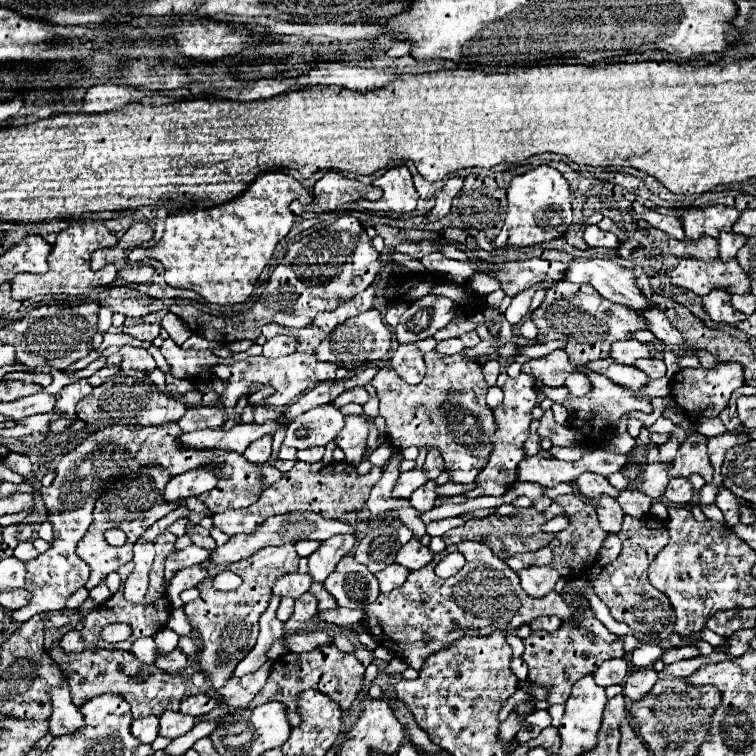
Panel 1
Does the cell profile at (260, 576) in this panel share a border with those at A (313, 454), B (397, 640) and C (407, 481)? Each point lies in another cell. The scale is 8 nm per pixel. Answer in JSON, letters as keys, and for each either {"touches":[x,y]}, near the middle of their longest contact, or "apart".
{"A":"apart","B":"apart","C":"apart"}

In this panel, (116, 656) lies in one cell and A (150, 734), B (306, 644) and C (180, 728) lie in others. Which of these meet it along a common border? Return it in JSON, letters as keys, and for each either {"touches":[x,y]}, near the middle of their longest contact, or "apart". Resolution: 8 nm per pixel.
{"A":{"touches":[146,715]},"B":"apart","C":{"touches":[169,710]}}

